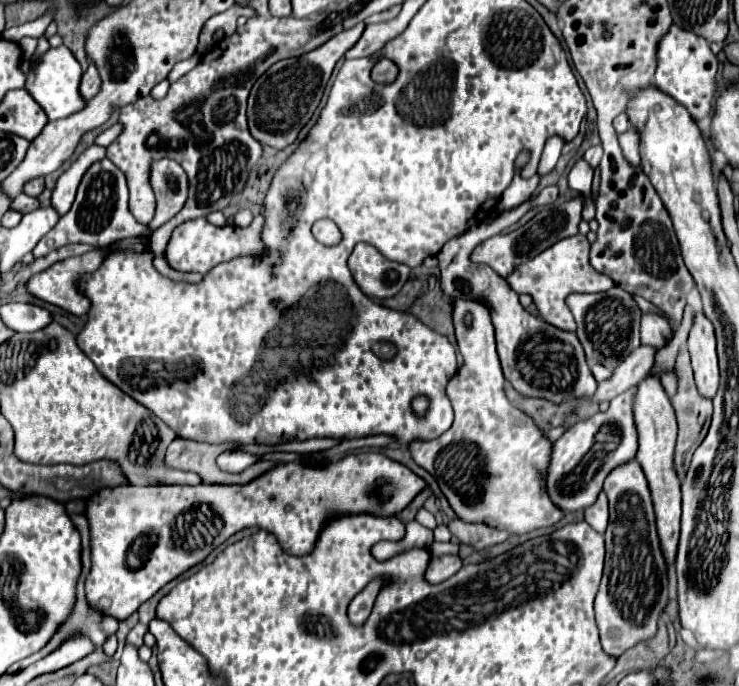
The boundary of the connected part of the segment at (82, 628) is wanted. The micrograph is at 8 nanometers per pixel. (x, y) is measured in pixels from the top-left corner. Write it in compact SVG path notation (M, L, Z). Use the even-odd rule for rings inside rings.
M77 601L73 605L73 613L69 615L69 621L65 621L67 625L57 629L57 633L53 635L53 639L61 639L67 637L69 633L89 633L91 641L95 645L103 645L111 635L117 633L117 621L113 617L105 617L101 613L95 613L93 609L89 609L87 601Z

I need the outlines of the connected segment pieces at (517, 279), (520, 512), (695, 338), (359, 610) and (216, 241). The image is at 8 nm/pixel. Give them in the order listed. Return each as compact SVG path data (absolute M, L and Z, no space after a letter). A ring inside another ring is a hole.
M577 233L573 237L561 239L549 249L537 255L533 261L517 267L509 277L509 286L518 294L529 294L537 306L539 317L563 331L575 331L575 319L565 303L566 298L573 292L599 293L611 289L615 283L611 277L597 273L589 263L589 241L585 235Z
M457 297L453 299L453 325L455 325L457 345L465 361L463 367L459 367L459 371L447 385L447 395L455 409L455 421L451 429L447 429L441 437L433 441L415 441L409 445L415 463L437 479L451 509L463 521L485 523L489 527L503 529L515 535L523 535L541 527L555 525L563 517L563 513L551 503L545 491L545 471L549 465L551 443L537 429L533 419L523 411L519 411L517 407L513 407L503 393L503 373L495 351L495 333L493 333L489 309L481 301ZM465 313L471 313L475 319L471 329L463 325Z
M695 311L693 327L689 331L689 353L695 371L695 381L705 397L713 397L719 385L719 365L717 365L717 351L715 351L715 331L703 311Z
M383 577L375 579L369 583L369 587L365 587L349 605L349 619L351 623L355 625L362 625L365 622L365 619L369 617L371 613L371 607L375 603L375 597L379 593L379 589L383 589Z
M257 215L253 219L253 223L245 229L235 227L235 225L225 225L225 227L215 227L211 225L207 219L193 219L187 223L181 223L173 235L171 241L167 245L167 261L173 269L179 271L199 271L199 273L207 273L209 269L213 269L217 263L229 261L237 255L249 253L253 257L259 257L263 243L259 241L259 233L263 227L263 217Z

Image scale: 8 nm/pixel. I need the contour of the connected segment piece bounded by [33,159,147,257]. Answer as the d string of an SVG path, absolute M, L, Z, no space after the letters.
M103 159L95 165L91 165L89 171L81 179L81 185L77 189L77 197L73 201L73 207L35 245L33 255L43 257L49 251L59 249L59 247L69 245L69 243L91 243L91 245L105 247L105 245L113 245L113 243L117 243L121 239L127 239L127 237L147 235L147 227L135 221L135 217L131 215L131 211L127 207L127 201L129 201L129 193L127 193L125 175L109 159Z

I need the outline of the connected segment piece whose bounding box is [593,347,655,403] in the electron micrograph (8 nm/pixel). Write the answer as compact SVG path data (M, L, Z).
M653 347L635 349L629 357L623 359L623 363L619 367L615 367L613 377L609 381L599 383L599 387L593 395L593 401L597 401L597 403L611 401L613 397L621 395L625 389L637 385L653 367L653 355L655 355Z

